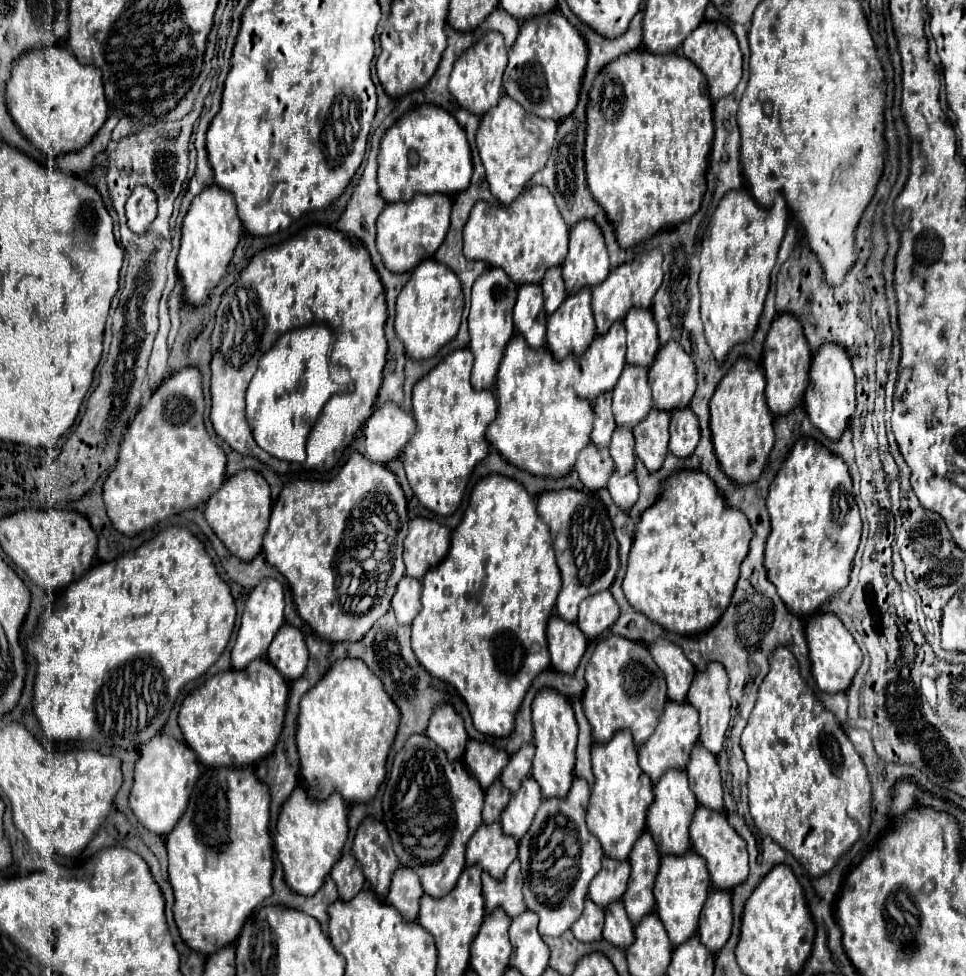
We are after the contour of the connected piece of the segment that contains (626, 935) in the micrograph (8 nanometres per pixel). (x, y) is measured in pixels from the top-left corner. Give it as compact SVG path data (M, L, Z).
M612 902L604 908L606 912L606 924L604 924L604 940L618 948L630 946L634 940L634 926L628 920L628 914L622 906L622 902Z

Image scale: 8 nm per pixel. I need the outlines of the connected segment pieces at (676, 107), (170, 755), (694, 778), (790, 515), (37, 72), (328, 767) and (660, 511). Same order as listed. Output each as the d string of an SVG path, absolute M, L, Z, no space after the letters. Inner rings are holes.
M632 50L626 52L622 56L618 56L614 62L610 62L594 80L590 94L588 94L588 108L586 108L586 150L584 150L584 160L586 160L586 176L588 176L588 186L590 192L594 194L594 200L598 200L598 204L604 208L606 216L612 220L616 234L618 234L618 242L622 248L628 248L632 244L638 244L646 238L650 238L652 234L656 234L658 230L664 228L672 228L680 222L686 222L698 208L702 202L702 196L706 192L706 182L704 182L704 174L706 174L706 166L708 166L708 154L710 154L710 146L712 146L712 138L714 138L714 124L712 124L712 98L708 94L708 86L706 86L706 78L704 74L682 54L672 52L672 54L650 54L648 50Z
M156 734L140 748L140 758L134 768L134 786L130 792L130 808L138 822L160 836L166 836L186 810L190 792L200 776L200 766L194 752L168 734Z
M696 742L696 746L692 748L686 772L690 778L690 790L694 792L698 804L712 810L722 810L724 800L718 762L716 756L710 754L700 742Z
M800 438L770 484L768 512L772 524L772 532L766 542L766 560L764 560L768 578L776 586L778 596L782 598L782 602L786 602L790 612L808 616L848 584L852 558L860 542L862 522L860 522L858 506L854 502L852 478L848 466L840 456L836 456L816 440Z
M54 46L54 48L34 48L20 54L10 72L10 80L6 82L6 104L12 120L20 126L20 132L45 154L58 156L74 152L86 146L94 134L102 128L108 116L108 102L104 96L102 76L90 64L82 64L68 48Z
M358 658L336 660L322 680L306 692L298 712L300 776L310 796L328 798L338 790L346 802L370 802L386 776L386 758L398 720L398 708L366 662Z
M678 470L672 472L660 488L656 502L644 510L636 532L632 550L628 556L628 570L622 582L622 590L630 606L652 622L658 622L662 628L676 634L694 634L702 632L724 614L730 604L736 580L740 576L740 564L748 554L750 540L754 530L748 518L726 504L724 496L718 492L708 474L700 470Z

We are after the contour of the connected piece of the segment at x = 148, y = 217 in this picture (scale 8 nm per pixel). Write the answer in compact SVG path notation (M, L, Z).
M136 186L126 204L126 216L130 230L142 234L150 228L158 214L156 194L148 186Z

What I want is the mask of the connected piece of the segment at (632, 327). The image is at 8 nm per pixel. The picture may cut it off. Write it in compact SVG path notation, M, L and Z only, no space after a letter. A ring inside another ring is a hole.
M632 308L624 318L624 326L628 332L626 362L648 368L650 362L654 362L654 356L660 348L658 328L656 328L652 310L650 308Z

